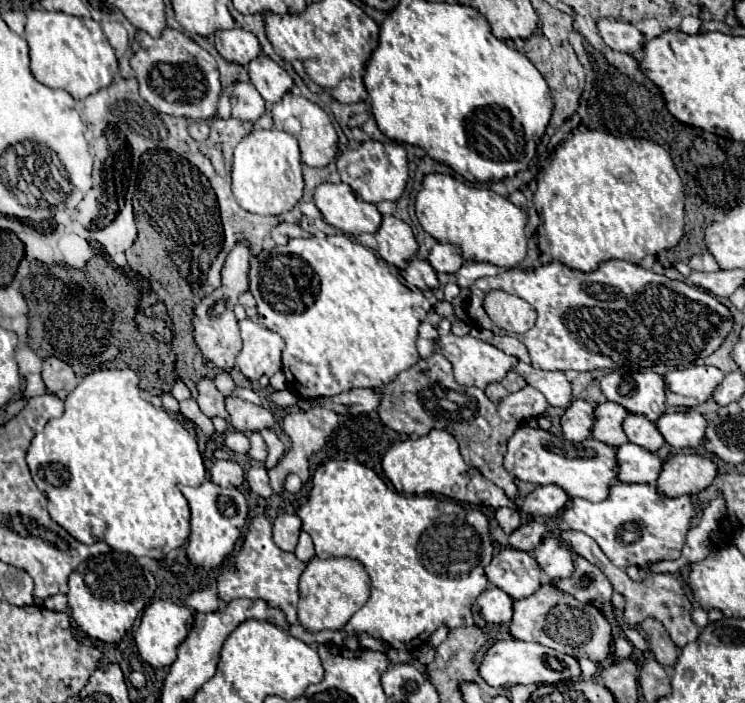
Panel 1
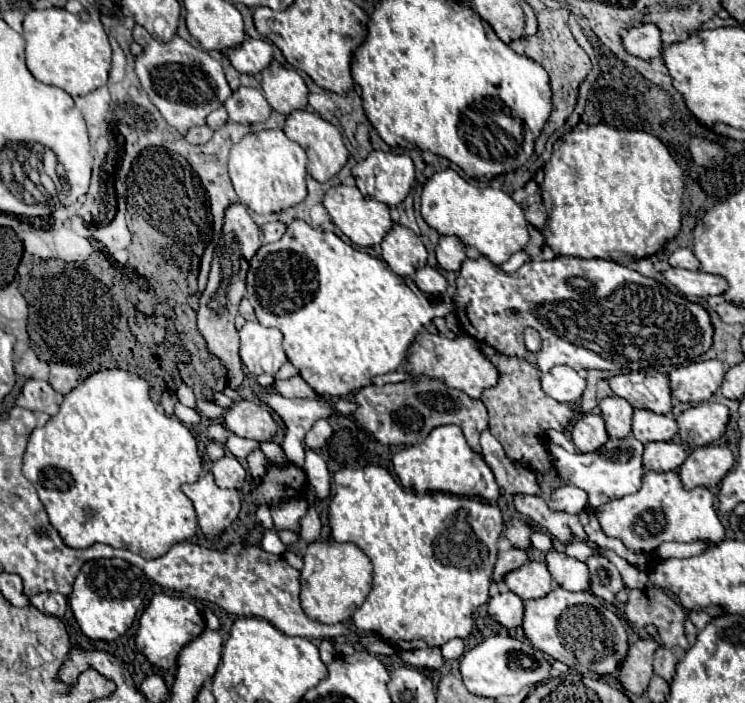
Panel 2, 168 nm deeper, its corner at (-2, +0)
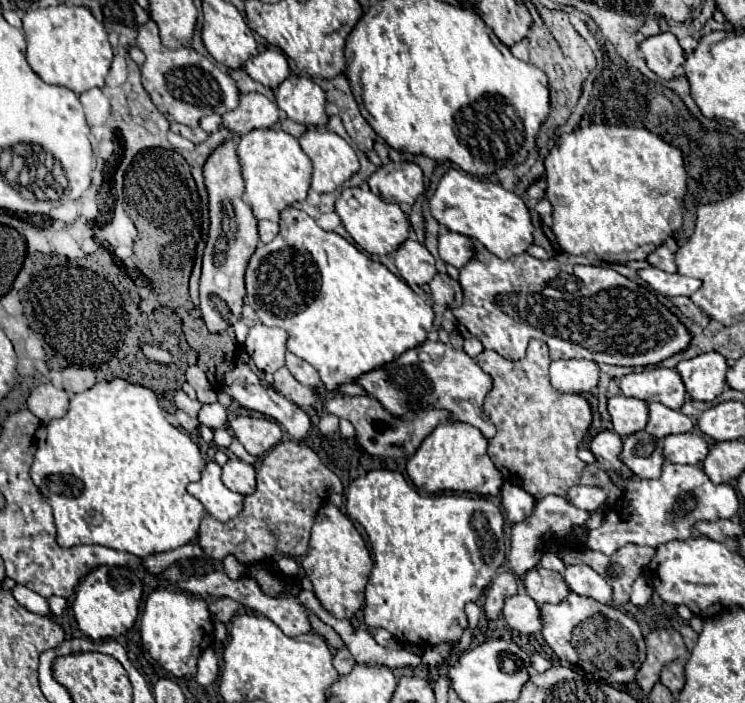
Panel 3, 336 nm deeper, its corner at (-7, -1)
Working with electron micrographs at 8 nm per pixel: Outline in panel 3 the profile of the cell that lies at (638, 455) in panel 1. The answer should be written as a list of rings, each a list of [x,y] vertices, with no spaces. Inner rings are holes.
[[[669,434],[665,438],[665,458],[673,464],[701,464],[709,454],[709,442],[701,434]]]

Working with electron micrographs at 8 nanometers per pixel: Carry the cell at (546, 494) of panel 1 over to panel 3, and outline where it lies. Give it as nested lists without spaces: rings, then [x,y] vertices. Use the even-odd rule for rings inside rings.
[[[573,486],[567,494],[569,502],[587,512],[599,510],[607,502],[607,492],[599,486]]]

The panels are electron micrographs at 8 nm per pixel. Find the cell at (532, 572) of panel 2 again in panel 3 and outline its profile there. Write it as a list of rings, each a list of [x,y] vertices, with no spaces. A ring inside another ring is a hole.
[[[533,568],[525,574],[523,578],[527,594],[539,604],[559,604],[563,602],[563,598],[567,598],[567,594],[571,592],[565,578],[559,572],[551,572],[551,570],[543,570],[543,568]]]

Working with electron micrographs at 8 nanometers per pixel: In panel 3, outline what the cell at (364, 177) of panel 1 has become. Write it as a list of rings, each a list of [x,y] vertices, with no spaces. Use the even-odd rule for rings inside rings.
[[[413,162],[385,164],[369,178],[369,188],[377,196],[395,204],[409,204],[425,190],[423,170]]]

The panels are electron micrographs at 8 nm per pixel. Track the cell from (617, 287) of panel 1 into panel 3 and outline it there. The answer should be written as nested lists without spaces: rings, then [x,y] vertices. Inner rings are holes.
[[[475,246],[475,256],[459,270],[459,284],[463,288],[463,304],[453,310],[457,322],[467,328],[485,348],[495,350],[507,360],[523,358],[529,340],[543,340],[549,348],[551,360],[587,358],[597,364],[615,366],[645,366],[685,350],[691,342],[685,326],[673,316],[657,296],[637,282],[621,276],[611,268],[601,266],[571,266],[557,260],[537,260],[527,252],[507,260],[497,258],[485,246]]]

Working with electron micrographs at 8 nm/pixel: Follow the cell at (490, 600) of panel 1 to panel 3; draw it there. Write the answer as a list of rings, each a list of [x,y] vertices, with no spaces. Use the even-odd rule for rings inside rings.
[[[525,592],[507,598],[505,608],[503,608],[503,616],[505,616],[505,622],[521,634],[537,634],[543,628],[539,606]]]

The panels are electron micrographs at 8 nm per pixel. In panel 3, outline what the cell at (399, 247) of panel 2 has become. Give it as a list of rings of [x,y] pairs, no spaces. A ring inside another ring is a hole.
[[[407,240],[399,246],[399,250],[393,254],[395,258],[395,266],[401,274],[401,278],[407,284],[417,284],[417,286],[425,286],[433,280],[433,276],[437,274],[435,270],[435,260],[429,254],[429,250],[419,244],[417,240]]]

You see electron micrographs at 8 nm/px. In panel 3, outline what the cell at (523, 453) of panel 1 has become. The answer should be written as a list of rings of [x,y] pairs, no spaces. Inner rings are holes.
[[[635,432],[625,438],[621,460],[637,478],[659,478],[665,462],[663,440],[651,438],[651,434],[647,432]]]

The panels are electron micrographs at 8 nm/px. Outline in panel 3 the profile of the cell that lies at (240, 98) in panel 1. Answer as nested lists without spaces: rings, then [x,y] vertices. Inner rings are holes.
[[[251,92],[243,94],[239,106],[221,116],[221,126],[237,134],[247,134],[255,128],[273,128],[279,120],[279,108],[267,96]]]

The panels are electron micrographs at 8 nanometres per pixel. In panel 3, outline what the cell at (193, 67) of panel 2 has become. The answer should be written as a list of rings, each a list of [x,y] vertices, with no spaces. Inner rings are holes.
[[[153,20],[139,26],[137,46],[145,54],[145,64],[141,68],[143,88],[151,96],[151,102],[157,106],[157,110],[163,112],[169,122],[179,122],[193,128],[203,116],[225,114],[239,104],[239,90],[223,68],[219,68],[215,62],[195,52],[193,48],[165,48]]]

